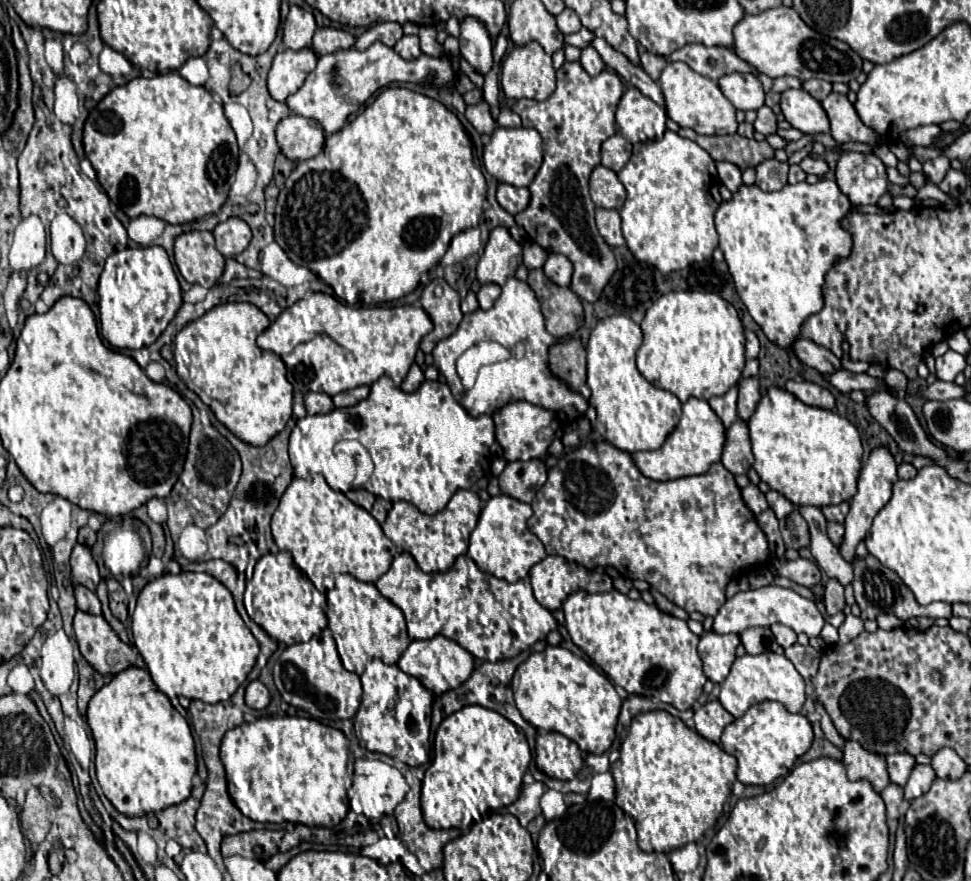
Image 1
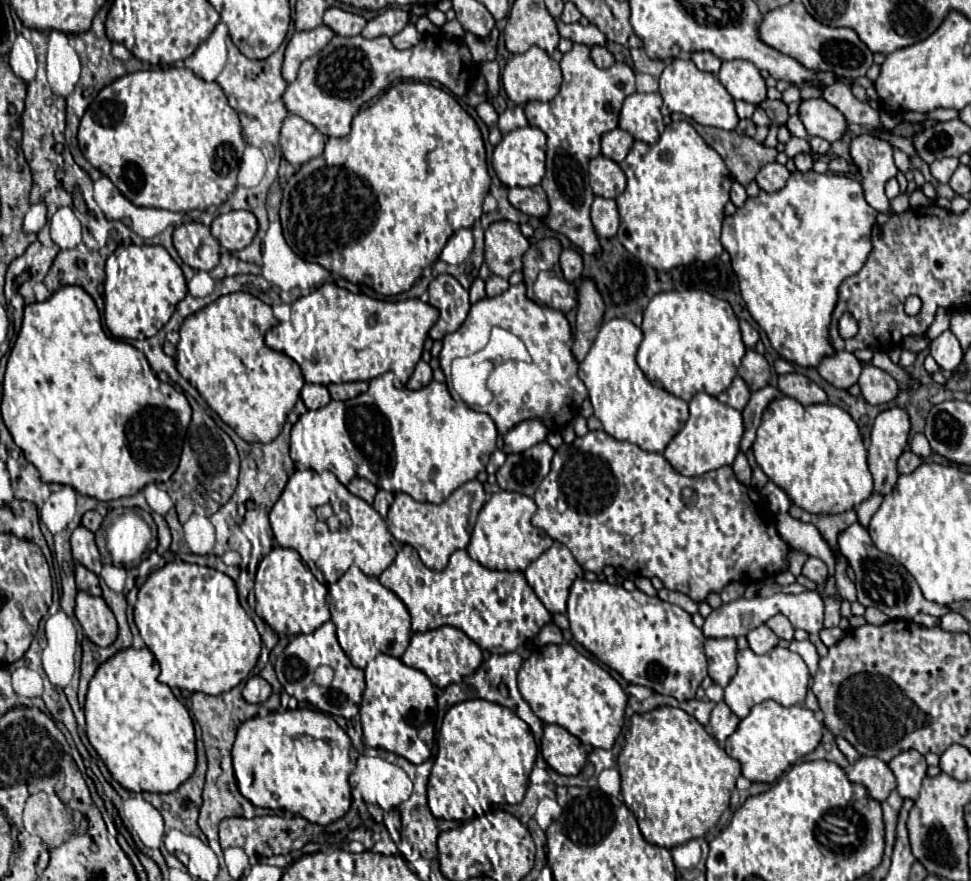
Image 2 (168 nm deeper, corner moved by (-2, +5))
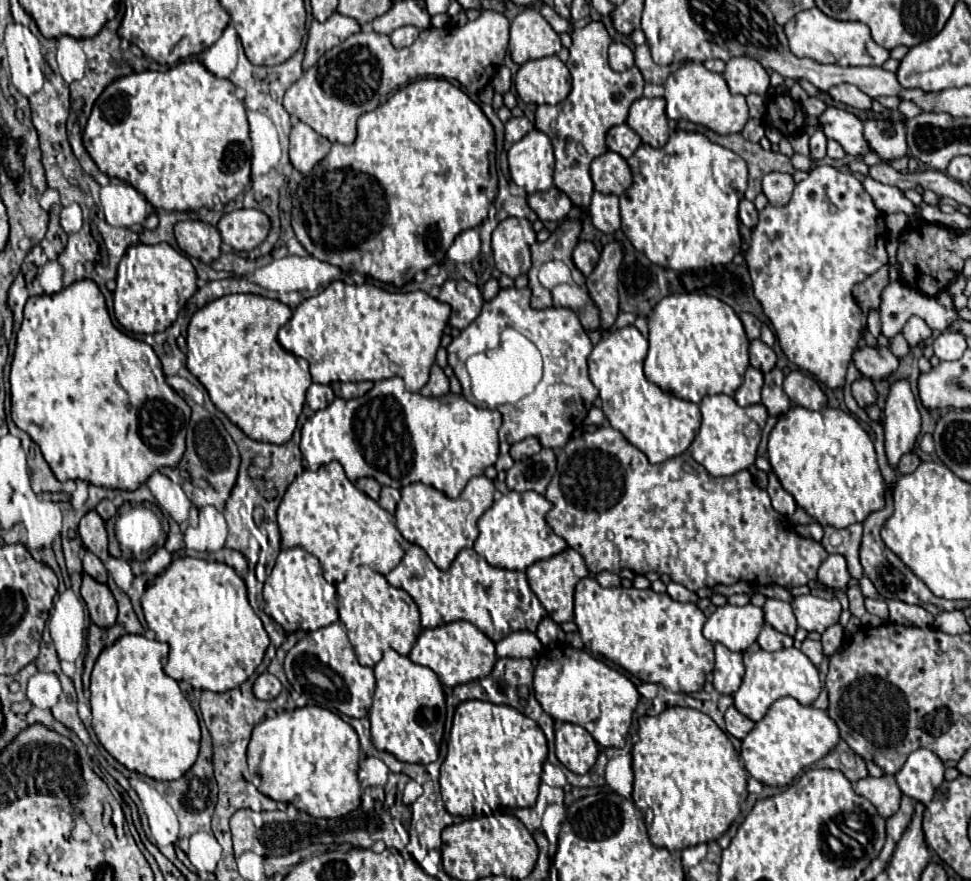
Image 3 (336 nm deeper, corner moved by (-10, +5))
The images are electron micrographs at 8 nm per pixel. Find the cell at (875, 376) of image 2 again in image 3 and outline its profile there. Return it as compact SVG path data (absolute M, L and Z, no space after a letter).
M883 347L857 349L853 359L855 367L871 381L885 381L889 375L893 375L899 369L899 359L889 349Z

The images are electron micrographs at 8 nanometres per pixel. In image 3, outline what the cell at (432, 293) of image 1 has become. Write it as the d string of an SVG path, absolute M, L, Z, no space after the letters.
M449 279L441 287L439 301L451 305L449 325L455 329L465 329L469 323L477 319L483 307L483 297L477 285L461 279Z

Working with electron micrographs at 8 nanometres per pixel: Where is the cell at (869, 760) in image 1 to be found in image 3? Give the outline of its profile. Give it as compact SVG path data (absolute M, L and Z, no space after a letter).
M867 775L859 779L853 787L855 793L869 799L883 817L891 817L899 809L899 801L903 793L893 775L881 775L881 777Z

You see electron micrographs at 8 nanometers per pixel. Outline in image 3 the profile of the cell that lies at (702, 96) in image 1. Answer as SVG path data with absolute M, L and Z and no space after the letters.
M687 61L665 81L666 115L669 120L689 119L717 133L729 135L743 129L749 119L743 95L731 95L723 75L707 71L699 61Z

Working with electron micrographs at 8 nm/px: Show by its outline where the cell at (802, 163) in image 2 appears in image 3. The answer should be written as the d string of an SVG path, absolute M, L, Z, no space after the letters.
M817 129L817 133L815 133L815 135L811 137L811 141L809 141L809 149L811 149L809 159L811 159L811 161L823 159L823 157L825 157L825 147L827 147L827 137L823 135L821 129Z

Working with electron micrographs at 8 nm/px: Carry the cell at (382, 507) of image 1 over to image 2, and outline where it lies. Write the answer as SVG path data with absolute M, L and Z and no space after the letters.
M379 489L377 495L375 495L375 501L373 501L373 507L377 509L377 513L379 513L381 517L387 517L391 501L393 501L393 495L387 493L387 491L383 491L383 489Z

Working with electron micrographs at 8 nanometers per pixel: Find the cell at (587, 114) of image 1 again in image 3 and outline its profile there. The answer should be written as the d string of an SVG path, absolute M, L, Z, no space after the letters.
M589 23L583 29L573 31L571 57L567 61L567 69L571 71L571 93L565 101L557 105L539 105L535 111L535 127L543 131L555 149L555 187L561 189L575 207L587 209L593 195L593 181L589 173L589 165L597 155L607 151L605 135L611 127L623 125L627 121L629 107L635 99L643 97L643 75L637 67L629 71L613 71L607 63L607 47L611 37L603 23Z

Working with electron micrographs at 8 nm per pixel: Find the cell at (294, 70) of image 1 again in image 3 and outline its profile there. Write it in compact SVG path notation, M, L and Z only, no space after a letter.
M333 13L325 23L311 23L311 29L307 33L307 43L305 43L305 57L303 57L303 71L307 71L311 65L317 63L317 59L329 51L331 47L343 43L349 35L359 33L361 27L345 15Z

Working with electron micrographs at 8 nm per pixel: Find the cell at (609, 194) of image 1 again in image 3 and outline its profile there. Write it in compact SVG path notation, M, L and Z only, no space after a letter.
M607 151L593 159L591 179L593 179L597 191L621 195L623 191L627 191L631 187L631 169L621 155Z

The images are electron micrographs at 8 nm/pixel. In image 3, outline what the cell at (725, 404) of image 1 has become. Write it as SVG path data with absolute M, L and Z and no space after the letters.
M749 367L745 377L743 377L743 383L737 389L737 393L733 395L733 399L741 407L755 405L755 403L761 401L761 387L763 387L763 373L759 373L753 367Z

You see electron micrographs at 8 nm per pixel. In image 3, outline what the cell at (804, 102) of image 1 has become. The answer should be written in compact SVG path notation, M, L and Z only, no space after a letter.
M827 107L819 115L819 125L827 139L835 139L845 149L845 153L863 155L869 151L863 139L863 123L853 113L837 107Z

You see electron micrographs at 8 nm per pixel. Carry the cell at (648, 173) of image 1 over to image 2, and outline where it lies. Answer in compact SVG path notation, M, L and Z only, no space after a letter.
M679 121L667 125L655 145L635 141L627 157L621 161L621 169L627 177L627 189L617 197L617 207L621 215L617 239L629 253L633 253L637 259L651 265L653 269L663 271L695 261L707 263L723 253L719 235L725 217L723 209L729 203L733 179L721 155L703 141L703 137L693 129L691 123Z

